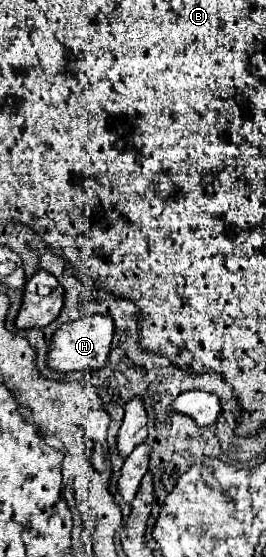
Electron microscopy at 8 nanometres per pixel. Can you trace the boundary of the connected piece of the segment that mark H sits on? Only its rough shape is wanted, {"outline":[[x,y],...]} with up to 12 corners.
{"outline":[[91,314],[57,328],[49,366],[99,370],[113,318]]}

